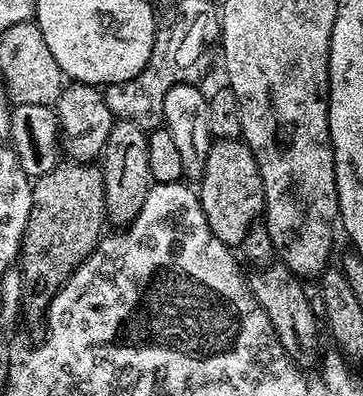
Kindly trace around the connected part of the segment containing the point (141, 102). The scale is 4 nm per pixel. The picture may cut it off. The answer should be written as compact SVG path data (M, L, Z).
M214 18L209 24L206 20L194 20L186 24L182 32L159 31L154 45L154 55L145 70L136 74L128 82L111 84L104 95L108 102L108 110L112 110L115 118L136 122L147 134L164 124L164 97L168 90L177 84L198 84L201 76L210 68L210 44L217 45L222 30L221 19Z

